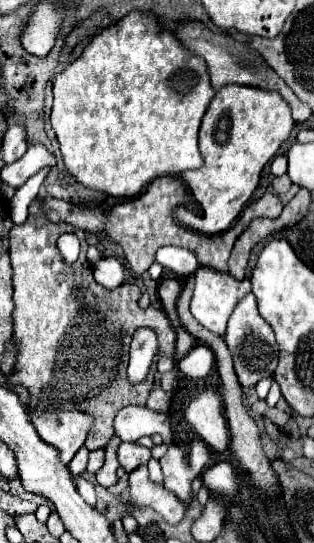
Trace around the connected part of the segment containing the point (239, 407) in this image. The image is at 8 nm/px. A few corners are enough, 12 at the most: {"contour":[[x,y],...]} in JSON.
{"contour":[[193,276],[177,300],[185,330],[215,352],[231,452],[265,492],[277,476],[261,448],[261,434],[241,402],[225,338],[191,314]]}

